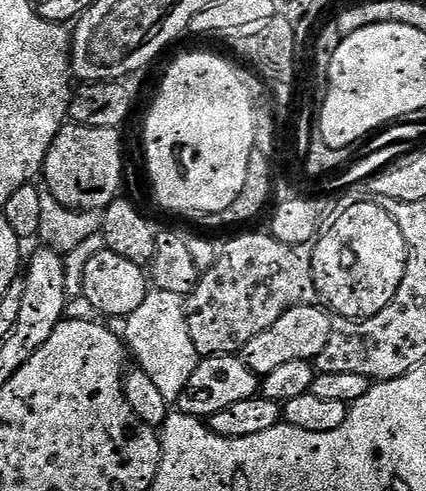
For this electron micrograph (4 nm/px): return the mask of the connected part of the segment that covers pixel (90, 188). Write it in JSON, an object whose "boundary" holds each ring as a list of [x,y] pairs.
{"boundary":[[[80,123],[64,125],[43,162],[41,179],[47,182],[46,190],[69,209],[102,212],[122,192],[123,139],[119,134],[116,129],[93,129]]]}

